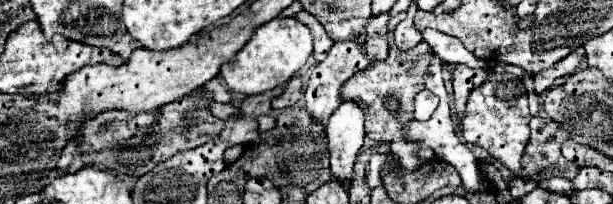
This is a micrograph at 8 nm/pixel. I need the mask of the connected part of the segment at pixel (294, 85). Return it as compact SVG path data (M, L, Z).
M293 77L290 82L286 84L284 92L278 96L278 98L272 98L272 108L286 108L286 106L292 106L300 100L300 96L303 94L303 83L301 77Z

